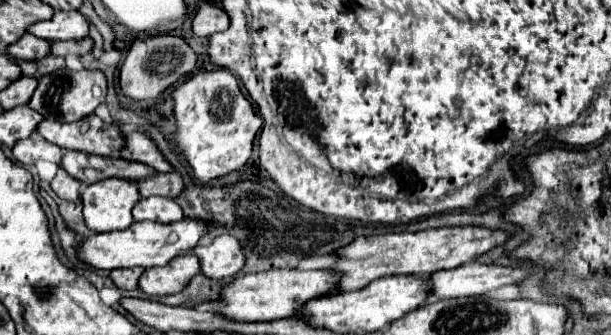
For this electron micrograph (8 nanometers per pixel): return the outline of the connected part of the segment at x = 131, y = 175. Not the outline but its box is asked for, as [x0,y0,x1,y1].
[60,150,154,184]

